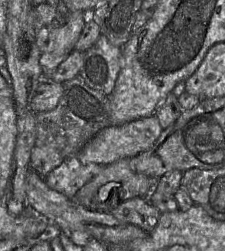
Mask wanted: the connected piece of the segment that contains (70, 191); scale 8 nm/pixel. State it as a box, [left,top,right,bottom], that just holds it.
[46,155,102,198]

